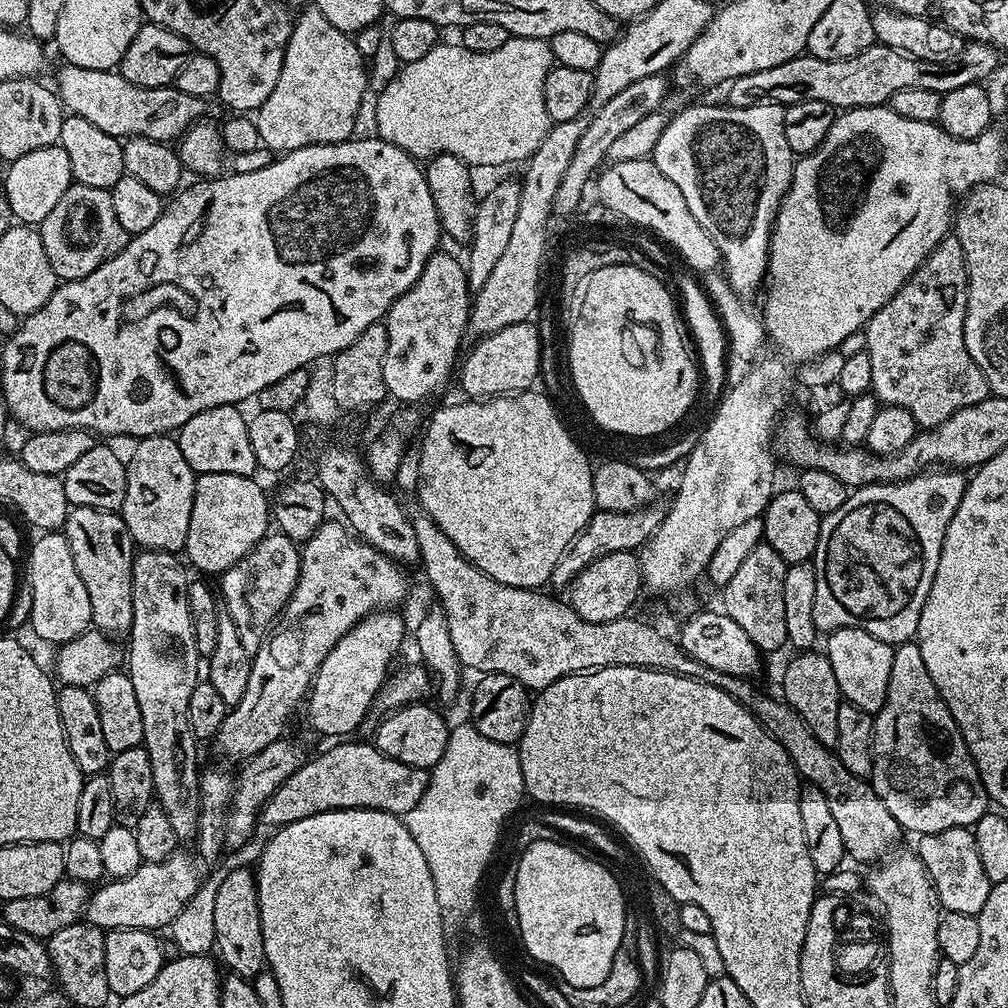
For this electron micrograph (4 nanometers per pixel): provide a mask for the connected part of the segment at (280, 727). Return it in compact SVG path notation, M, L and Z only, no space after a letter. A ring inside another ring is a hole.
M325 519L320 529L303 541L300 548L300 573L294 586L294 594L290 594L288 605L279 613L274 627L260 643L260 649L251 653L252 665L246 692L237 705L227 709L225 720L214 737L217 754L228 760L243 762L258 754L258 750L266 750L270 742L281 739L285 735L284 727L287 726L292 711L299 704L301 707L312 687L316 672L322 666L326 654L330 654L330 650L338 642L338 638L345 636L355 624L377 610L385 606L400 606L396 604L402 603L408 596L408 576L404 573L407 571L395 560L361 540L349 529L347 523L336 520Z

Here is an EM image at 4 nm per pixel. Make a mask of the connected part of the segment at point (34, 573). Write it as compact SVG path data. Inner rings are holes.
M48 530L37 536L40 537L33 544L31 541L26 552L32 628L38 639L59 646L89 631L92 622L90 594L86 594L86 586L82 586L82 578L78 578L78 566L74 566L74 554L70 554L63 531Z

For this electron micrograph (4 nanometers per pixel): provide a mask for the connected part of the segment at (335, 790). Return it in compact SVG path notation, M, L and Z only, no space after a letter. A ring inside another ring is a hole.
M336 742L333 748L325 750L321 756L313 755L304 761L302 767L274 790L262 809L263 823L268 824L272 830L285 828L290 822L298 822L302 818L310 818L310 814L322 814L331 808L373 808L383 812L393 812L398 817L410 811L420 801L428 785L429 773L422 768L406 766L406 762L398 762L382 750L376 748L375 743L348 744L352 742Z

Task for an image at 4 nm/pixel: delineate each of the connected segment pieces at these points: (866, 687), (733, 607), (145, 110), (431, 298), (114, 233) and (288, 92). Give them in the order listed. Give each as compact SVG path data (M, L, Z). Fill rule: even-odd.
M835 628L827 633L826 655L834 666L834 678L838 678L841 697L847 703L873 714L882 710L886 702L886 690L890 686L890 666L894 663L893 645L866 634L861 628Z
M761 543L750 550L750 554L742 561L742 566L734 573L734 578L726 582L722 589L724 604L722 610L742 630L746 630L750 642L760 649L761 653L776 652L788 644L786 634L786 613L782 598L782 578L786 578L784 559L769 544Z
M65 63L60 72L60 103L71 115L94 122L98 130L117 138L141 136L151 140L175 141L184 135L193 124L203 121L210 106L208 100L190 98L175 86L147 88L126 82L119 71L86 70L86 66Z
M438 250L422 266L422 274L406 294L402 294L390 306L386 317L388 325L388 345L386 346L386 362L382 366L384 390L389 397L400 400L401 405L416 406L427 396L432 396L444 384L444 379L453 372L458 364L460 352L460 339L468 328L468 310L470 307L470 289L468 286L468 273L465 265L460 264L444 250Z
M75 182L68 187L66 194L62 194L62 198L58 198L54 210L46 214L38 231L42 246L46 246L46 258L50 258L50 266L54 266L54 274L60 282L94 274L98 266L120 253L130 239L130 233L122 230L122 222L118 222L118 217L114 215L111 191Z
M305 7L296 18L296 25L290 34L290 42L284 51L282 74L278 74L278 82L274 85L274 90L270 90L270 98L266 98L266 102L262 102L262 106L257 108L254 113L261 145L273 154L283 154L285 152L293 152L299 148L305 148L311 144L337 144L343 140L353 139L355 132L352 131L356 128L356 115L359 114L360 107L364 104L364 91L368 88L368 72L364 69L364 64L366 64L366 57L358 54L356 41L349 33L338 30L338 26L330 26L330 21L316 7Z

